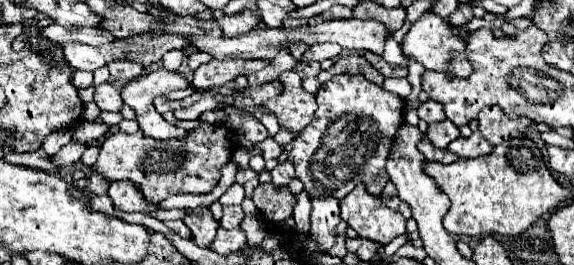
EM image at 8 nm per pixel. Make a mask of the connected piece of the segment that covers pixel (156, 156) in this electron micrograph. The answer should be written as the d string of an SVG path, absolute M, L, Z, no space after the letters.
M200 122L196 130L190 130L182 138L170 138L166 142L156 142L154 138L146 138L140 130L134 134L114 132L110 134L98 156L96 170L102 172L110 182L114 180L132 180L150 204L158 204L170 194L206 194L210 192L218 180L220 170L226 162L230 162L232 152L236 148L234 134L226 126Z

